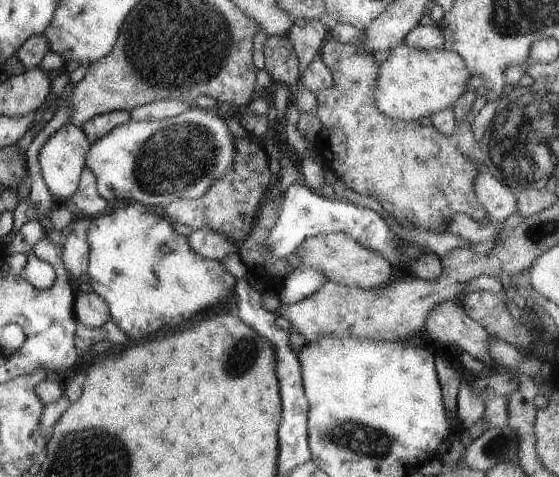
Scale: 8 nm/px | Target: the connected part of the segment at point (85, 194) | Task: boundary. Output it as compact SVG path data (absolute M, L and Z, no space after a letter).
M84 166L81 170L79 189L64 204L76 209L80 216L100 215L100 212L106 207L106 201L97 195L94 181L95 177Z

